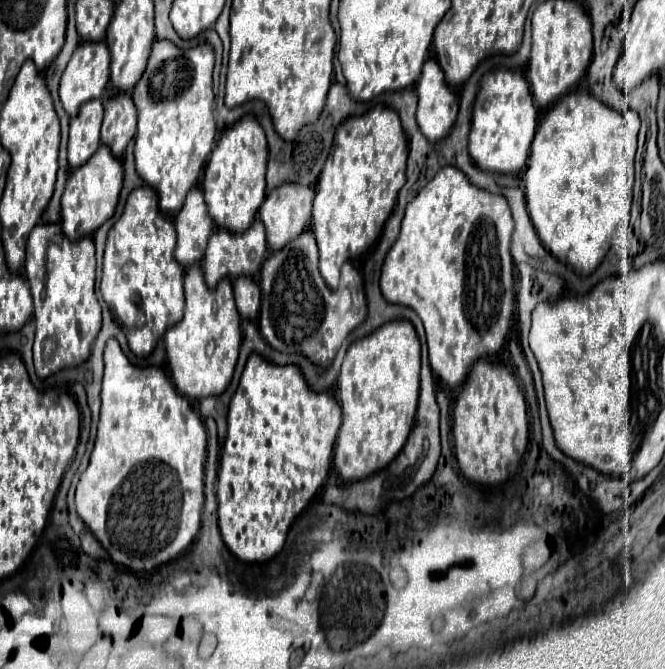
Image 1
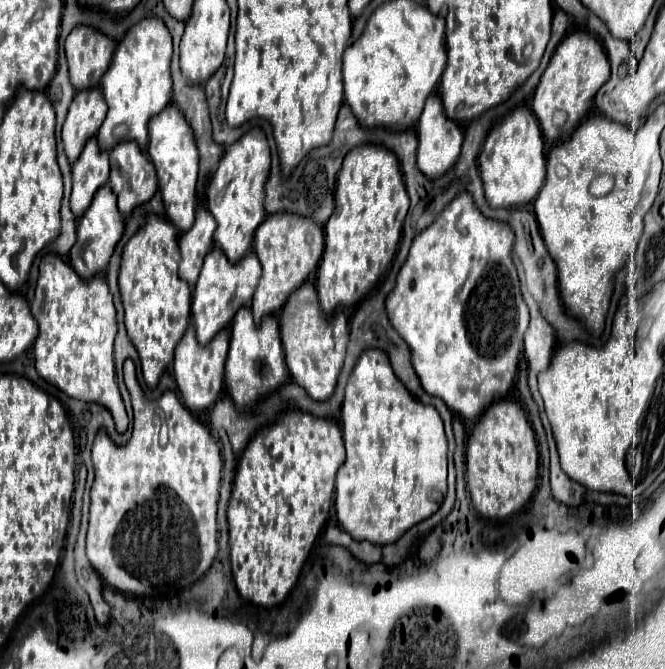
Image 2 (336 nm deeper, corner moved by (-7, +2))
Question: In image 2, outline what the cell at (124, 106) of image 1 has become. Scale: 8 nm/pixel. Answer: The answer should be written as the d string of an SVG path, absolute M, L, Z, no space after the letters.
M122 144L122 146L114 148L114 152L110 152L110 168L112 168L112 172L110 172L108 186L116 194L118 210L124 216L130 216L136 206L148 202L154 196L154 192L158 190L156 170L154 170L152 162L148 160L148 156L138 148L138 144Z

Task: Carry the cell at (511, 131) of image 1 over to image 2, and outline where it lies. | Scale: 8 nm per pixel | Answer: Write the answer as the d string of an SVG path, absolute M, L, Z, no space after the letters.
M529 108L514 110L490 130L478 164L484 194L492 208L520 208L534 202L546 178L546 156L538 120Z

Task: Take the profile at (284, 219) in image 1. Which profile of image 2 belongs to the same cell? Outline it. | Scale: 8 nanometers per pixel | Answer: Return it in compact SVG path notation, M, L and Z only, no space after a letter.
M286 212L266 216L254 236L254 254L262 264L260 286L256 288L252 298L252 316L256 324L260 324L262 318L280 312L288 302L290 292L296 292L304 282L310 280L310 276L318 268L322 250L324 232L322 228L318 228L318 224L310 224L310 220L302 216L286 216Z

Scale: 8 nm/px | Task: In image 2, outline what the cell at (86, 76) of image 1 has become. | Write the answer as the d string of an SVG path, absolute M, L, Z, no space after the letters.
M94 88L94 92L78 92L74 96L62 128L62 142L70 162L78 160L86 142L90 136L96 136L104 118L106 104L102 104L100 88Z

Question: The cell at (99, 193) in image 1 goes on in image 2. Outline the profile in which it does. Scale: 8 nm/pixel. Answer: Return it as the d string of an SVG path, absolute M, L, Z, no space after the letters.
M102 186L96 192L90 208L78 222L78 240L70 252L70 264L78 272L78 276L82 276L84 280L90 280L96 274L106 272L112 252L120 242L122 234L124 234L124 218L120 216L118 206L114 204L114 194L110 192L110 186Z

